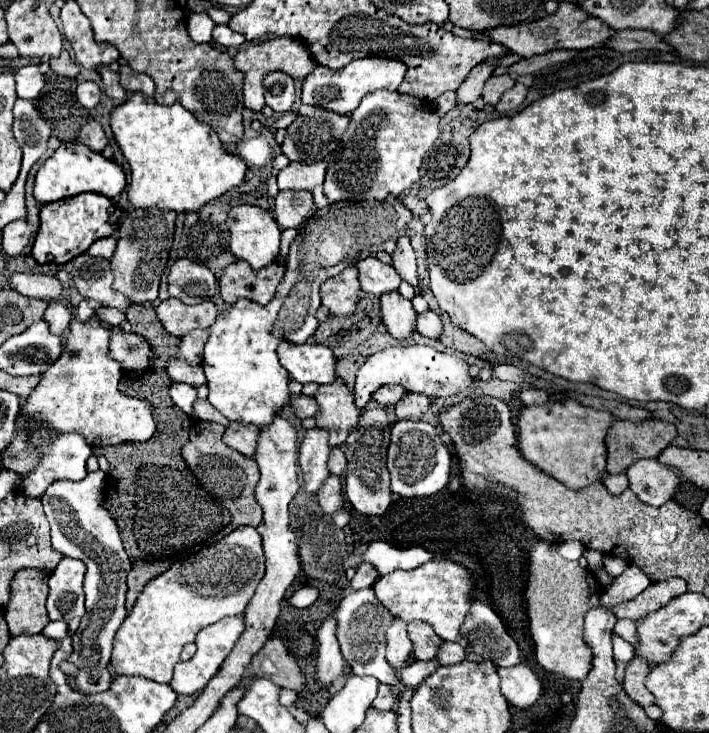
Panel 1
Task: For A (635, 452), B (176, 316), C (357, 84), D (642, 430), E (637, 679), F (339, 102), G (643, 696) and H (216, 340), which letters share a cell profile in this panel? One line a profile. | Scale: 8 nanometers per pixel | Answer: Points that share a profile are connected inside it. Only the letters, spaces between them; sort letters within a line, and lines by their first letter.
A D
B
C F
E G
H

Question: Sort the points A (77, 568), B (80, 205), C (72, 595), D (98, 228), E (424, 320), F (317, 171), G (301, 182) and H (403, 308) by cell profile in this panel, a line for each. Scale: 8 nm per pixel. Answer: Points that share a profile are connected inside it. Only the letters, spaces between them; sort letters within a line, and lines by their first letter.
A C
B D
E
F G
H

